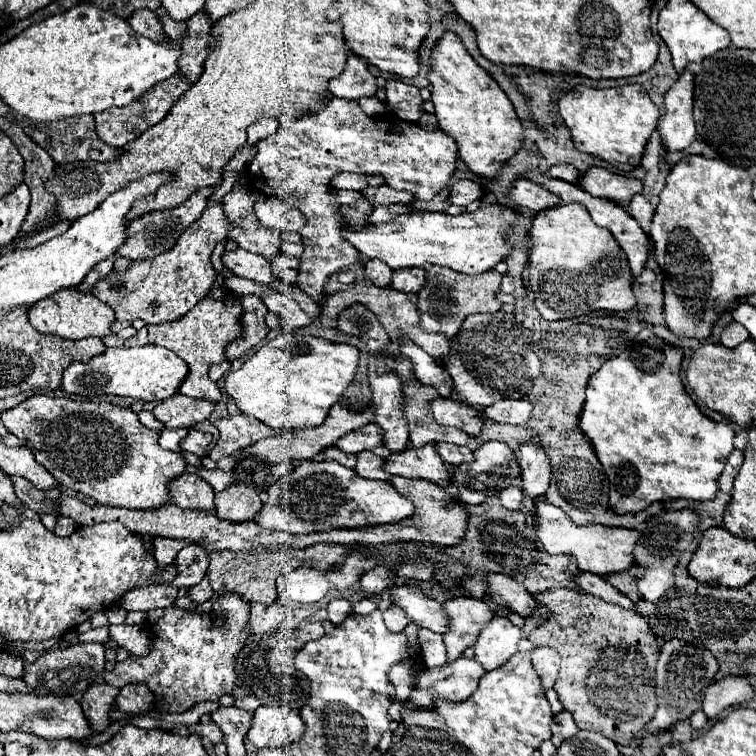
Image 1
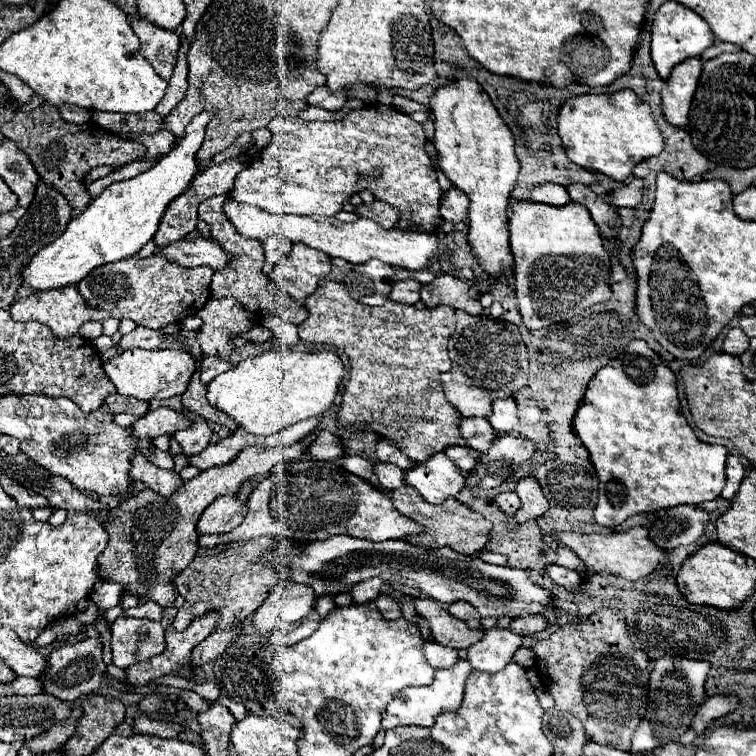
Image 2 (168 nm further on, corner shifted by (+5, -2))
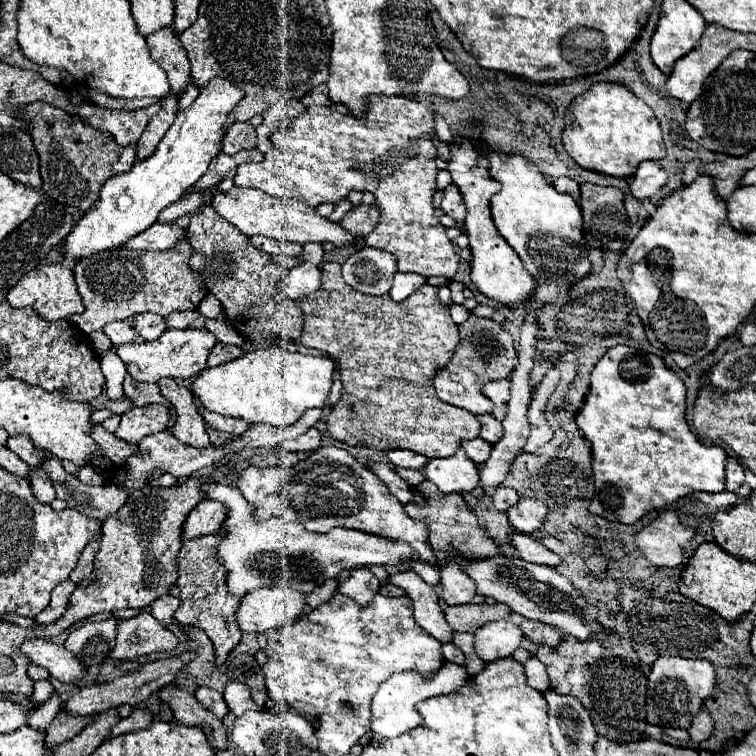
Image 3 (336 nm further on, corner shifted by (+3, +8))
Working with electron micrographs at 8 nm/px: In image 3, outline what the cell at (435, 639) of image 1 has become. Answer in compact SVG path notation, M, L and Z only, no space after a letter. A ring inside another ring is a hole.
M453 642L441 644L441 650L443 650L443 658L445 658L447 662L455 662L455 664L463 664L463 662L465 662L465 656L463 656L461 648L455 646Z

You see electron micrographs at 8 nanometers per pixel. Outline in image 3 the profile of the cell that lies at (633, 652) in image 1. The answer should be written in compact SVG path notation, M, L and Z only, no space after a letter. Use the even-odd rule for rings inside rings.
M601 630L599 634L593 634L591 638L587 638L587 642L579 642L577 638L563 636L557 648L539 646L537 658L547 666L551 690L579 698L587 708L587 712L591 714L597 734L603 734L617 742L641 740L645 736L647 678L641 670L637 652L617 632ZM607 666L615 666L613 674L617 676L607 676L605 674ZM605 686L611 686L611 688L605 688Z

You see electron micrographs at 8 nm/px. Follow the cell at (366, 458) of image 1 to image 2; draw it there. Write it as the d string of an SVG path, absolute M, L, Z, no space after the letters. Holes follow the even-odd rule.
M381 462L373 464L373 468L385 490L393 492L393 490L405 486L405 476L403 476L401 468L393 468L393 464L381 464Z

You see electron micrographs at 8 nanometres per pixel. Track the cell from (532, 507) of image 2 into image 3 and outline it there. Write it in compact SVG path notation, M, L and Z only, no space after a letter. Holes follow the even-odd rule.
M521 498L511 510L507 510L509 524L519 532L531 534L543 526L547 504L541 498Z

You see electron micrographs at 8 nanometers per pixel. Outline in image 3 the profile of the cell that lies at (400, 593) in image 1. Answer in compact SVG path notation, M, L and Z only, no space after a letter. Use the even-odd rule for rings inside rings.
M461 604L445 610L445 620L455 632L475 632L487 622L508 619L511 609L505 604Z

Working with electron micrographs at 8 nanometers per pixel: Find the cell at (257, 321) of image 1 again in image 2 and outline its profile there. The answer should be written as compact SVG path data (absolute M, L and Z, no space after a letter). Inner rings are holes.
M209 300L199 316L203 318L203 326L197 332L197 342L203 354L209 356L227 358L233 352L231 338L253 326L249 312L241 310L237 300Z

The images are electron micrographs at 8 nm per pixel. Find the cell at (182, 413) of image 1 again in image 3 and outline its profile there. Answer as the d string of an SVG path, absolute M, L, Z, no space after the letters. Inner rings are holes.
M149 404L143 408L131 408L121 416L121 424L115 432L125 442L137 444L141 438L167 428L171 410L163 404Z

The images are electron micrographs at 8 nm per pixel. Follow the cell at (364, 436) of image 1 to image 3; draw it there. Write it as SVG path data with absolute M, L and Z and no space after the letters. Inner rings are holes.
M309 428L303 436L295 438L295 440L289 440L289 442L283 442L281 448L283 450L291 450L291 452L313 452L321 446L321 432L317 428Z

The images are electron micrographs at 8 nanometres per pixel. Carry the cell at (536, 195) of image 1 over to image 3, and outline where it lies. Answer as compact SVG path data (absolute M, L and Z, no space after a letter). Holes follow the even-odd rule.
M557 178L553 184L555 184L555 190L563 194L577 194L577 200L579 200L579 184L575 184L571 178Z

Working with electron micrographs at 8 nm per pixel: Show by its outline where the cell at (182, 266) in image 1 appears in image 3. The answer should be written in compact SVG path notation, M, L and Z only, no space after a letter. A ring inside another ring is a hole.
M179 242L171 252L141 252L119 248L83 258L83 262L77 262L73 274L85 304L85 312L81 316L71 316L71 324L75 324L85 334L91 334L109 322L125 320L139 312L169 316L177 310L195 310L207 296L207 286L203 278L191 270L191 254L191 244Z

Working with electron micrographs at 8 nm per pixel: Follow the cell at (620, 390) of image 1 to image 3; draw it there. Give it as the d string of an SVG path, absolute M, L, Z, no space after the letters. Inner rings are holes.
M631 346L609 348L591 372L591 388L575 416L579 430L591 442L595 496L591 500L591 514L603 516L611 522L633 524L643 514L663 508L681 496L695 490L723 492L727 454L721 446L709 446L697 440L685 420L685 384L665 366L655 354L637 352Z

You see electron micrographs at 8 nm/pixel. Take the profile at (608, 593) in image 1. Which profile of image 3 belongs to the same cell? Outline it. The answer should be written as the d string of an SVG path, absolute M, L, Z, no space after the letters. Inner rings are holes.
M515 534L513 536L513 546L519 550L521 558L525 562L531 562L531 564L541 564L541 566L547 566L547 568L555 568L561 564L561 556L547 550L539 540L531 538L531 536L525 536L525 534Z

